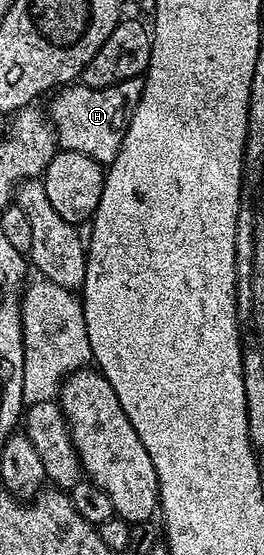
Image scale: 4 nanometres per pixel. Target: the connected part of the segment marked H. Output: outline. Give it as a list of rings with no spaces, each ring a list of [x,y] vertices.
[[[140,77],[109,87],[88,87],[82,81],[76,81],[59,88],[47,100],[49,103],[46,106],[48,121],[56,132],[57,144],[66,151],[86,153],[86,157],[102,165],[112,163],[130,125],[130,117],[142,97],[143,88],[144,80]]]

